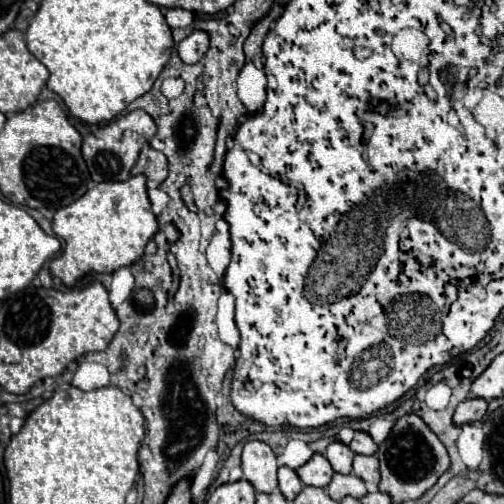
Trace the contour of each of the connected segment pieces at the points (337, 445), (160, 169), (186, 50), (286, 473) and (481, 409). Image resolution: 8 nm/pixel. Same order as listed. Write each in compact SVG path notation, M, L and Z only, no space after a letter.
M333 441L329 443L327 451L325 451L325 457L329 459L331 467L337 471L337 473L351 473L351 463L353 463L353 451L341 443L341 441Z
M143 147L143 151L139 153L139 159L135 163L135 167L131 169L133 175L143 173L147 177L147 187L155 189L159 187L165 177L167 177L167 159L163 153L155 151L153 147Z
M193 31L189 37L185 37L181 43L179 43L179 57L183 63L187 65L193 65L197 63L205 51L209 49L209 37L205 31Z
M279 467L279 491L289 499L289 501L293 501L295 499L295 495L299 493L303 489L303 481L299 479L299 475L293 471L293 469L289 469L289 467Z
M467 397L465 401L461 401L461 403L457 405L457 411L455 411L455 415L453 415L453 421L455 421L457 425L481 421L483 415L487 413L487 405L489 405L487 399L471 399L471 397Z

